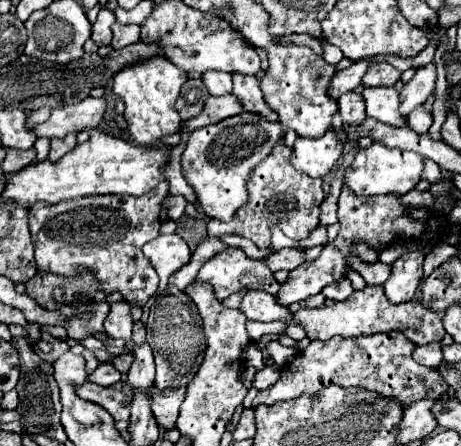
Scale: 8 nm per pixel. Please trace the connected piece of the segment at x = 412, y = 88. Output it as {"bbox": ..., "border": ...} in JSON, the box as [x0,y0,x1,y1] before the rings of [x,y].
{"bbox":[400,62,436,116],"border":[[[436,62],[418,68],[414,80],[410,80],[400,92],[400,114],[408,116],[418,104],[424,104],[426,98],[434,92],[434,82],[436,82]]]}

